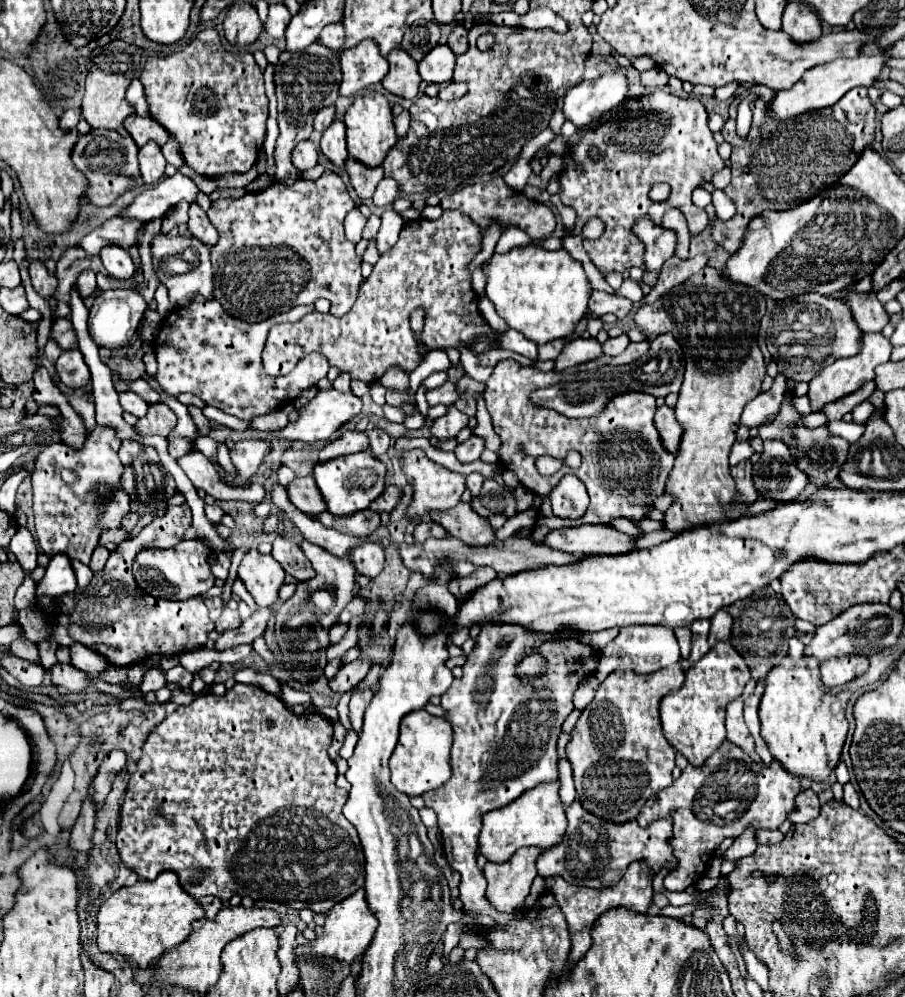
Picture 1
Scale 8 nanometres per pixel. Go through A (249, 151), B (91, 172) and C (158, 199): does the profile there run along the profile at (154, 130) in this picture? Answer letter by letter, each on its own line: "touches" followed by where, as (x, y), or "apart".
A: touches (160, 124)
B: touches (133, 140)
C: apart

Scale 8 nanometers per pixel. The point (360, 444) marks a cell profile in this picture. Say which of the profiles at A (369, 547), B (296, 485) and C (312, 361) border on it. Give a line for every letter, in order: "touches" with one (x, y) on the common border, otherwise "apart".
A: apart
B: apart
C: apart

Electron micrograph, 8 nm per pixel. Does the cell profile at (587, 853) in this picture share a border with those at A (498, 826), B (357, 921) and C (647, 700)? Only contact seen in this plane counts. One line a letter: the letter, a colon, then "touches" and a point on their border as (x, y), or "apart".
A: touches (563, 832)
B: apart
C: touches (601, 816)

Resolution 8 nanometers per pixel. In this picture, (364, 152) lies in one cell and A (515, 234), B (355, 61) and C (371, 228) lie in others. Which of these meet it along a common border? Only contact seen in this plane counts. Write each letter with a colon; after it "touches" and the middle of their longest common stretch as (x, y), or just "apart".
A: apart
B: touches (362, 91)
C: apart

